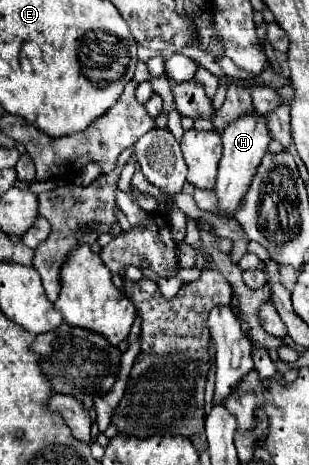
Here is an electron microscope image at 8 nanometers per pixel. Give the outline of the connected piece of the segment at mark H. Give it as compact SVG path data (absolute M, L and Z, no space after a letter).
M251 109L249 113L237 117L229 127L225 127L225 131L221 133L221 141L223 141L223 157L219 163L215 193L219 199L221 213L233 215L239 209L241 199L247 193L249 183L255 175L255 169L261 163L263 155L267 153L267 145L271 141L269 125L265 123L265 113L257 113L255 109Z

